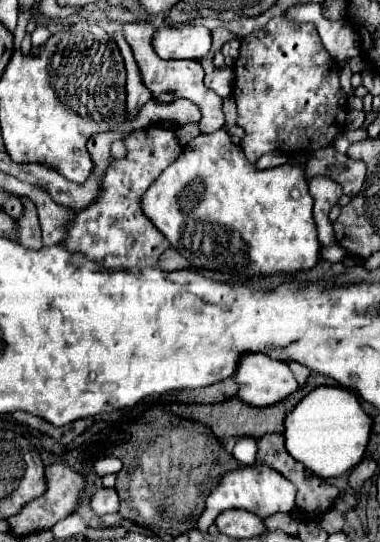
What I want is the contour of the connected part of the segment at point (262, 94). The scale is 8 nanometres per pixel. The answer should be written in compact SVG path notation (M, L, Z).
M283 16L271 18L265 28L251 32L241 40L241 54L235 62L235 88L237 126L245 130L241 148L247 160L257 162L263 154L281 150L309 150L329 146L345 128L347 100L341 96L339 64L325 50L313 24L293 24Z

